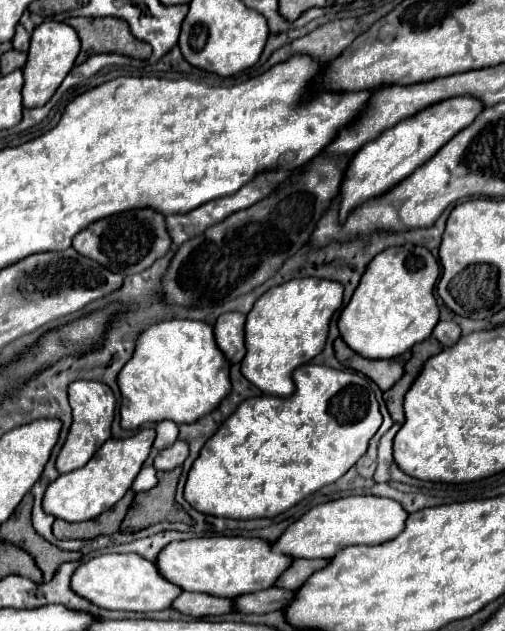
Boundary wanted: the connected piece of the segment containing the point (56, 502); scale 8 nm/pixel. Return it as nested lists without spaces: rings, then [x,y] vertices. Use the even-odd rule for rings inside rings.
[[[141,429],[135,435],[127,439],[109,439],[105,445],[89,459],[89,463],[81,469],[75,469],[71,473],[59,475],[45,491],[43,497],[43,509],[65,521],[89,521],[103,511],[111,509],[123,495],[131,489],[135,477],[139,475],[145,459],[151,453],[153,441],[155,441],[155,429]]]

